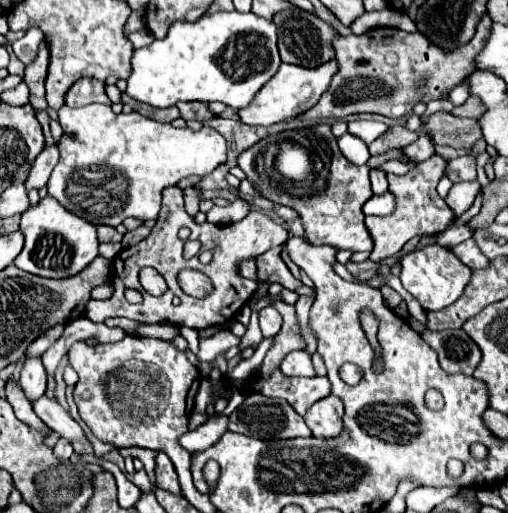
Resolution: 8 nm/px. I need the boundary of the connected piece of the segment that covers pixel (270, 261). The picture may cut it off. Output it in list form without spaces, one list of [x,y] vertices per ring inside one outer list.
[[[270,249],[266,253],[262,253],[258,259],[256,259],[256,265],[258,265],[258,283],[272,283],[272,281],[278,281],[282,287],[290,289],[290,291],[296,291],[298,287],[302,287],[302,281],[296,279],[286,263],[280,259],[280,251],[282,249]]]

